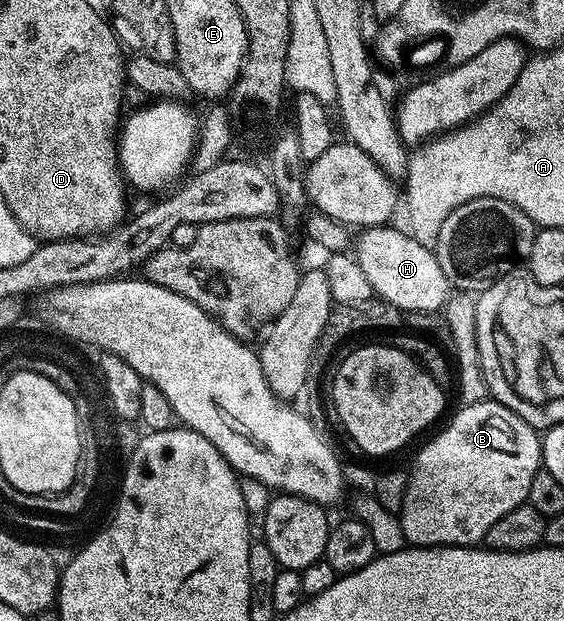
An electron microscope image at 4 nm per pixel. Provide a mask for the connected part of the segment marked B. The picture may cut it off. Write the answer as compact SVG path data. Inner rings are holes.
M487 399L475 405L463 404L462 410L423 447L414 461L406 498L400 510L402 530L407 542L414 547L439 545L477 546L485 542L488 527L496 519L504 519L508 511L527 504L528 487L532 487L532 475L543 468L542 443L539 430L520 419L500 402Z

